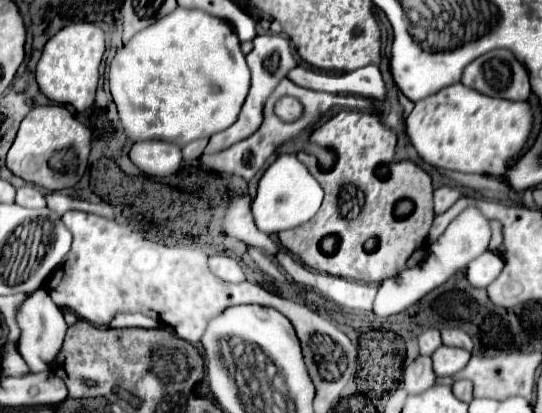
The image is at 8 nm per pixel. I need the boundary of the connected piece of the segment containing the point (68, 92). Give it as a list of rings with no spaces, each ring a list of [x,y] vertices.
[[[87,20],[72,22],[61,28],[43,48],[41,60],[37,64],[37,84],[39,90],[53,102],[63,106],[73,106],[75,112],[87,110],[95,100],[99,62],[105,52],[103,30]]]

